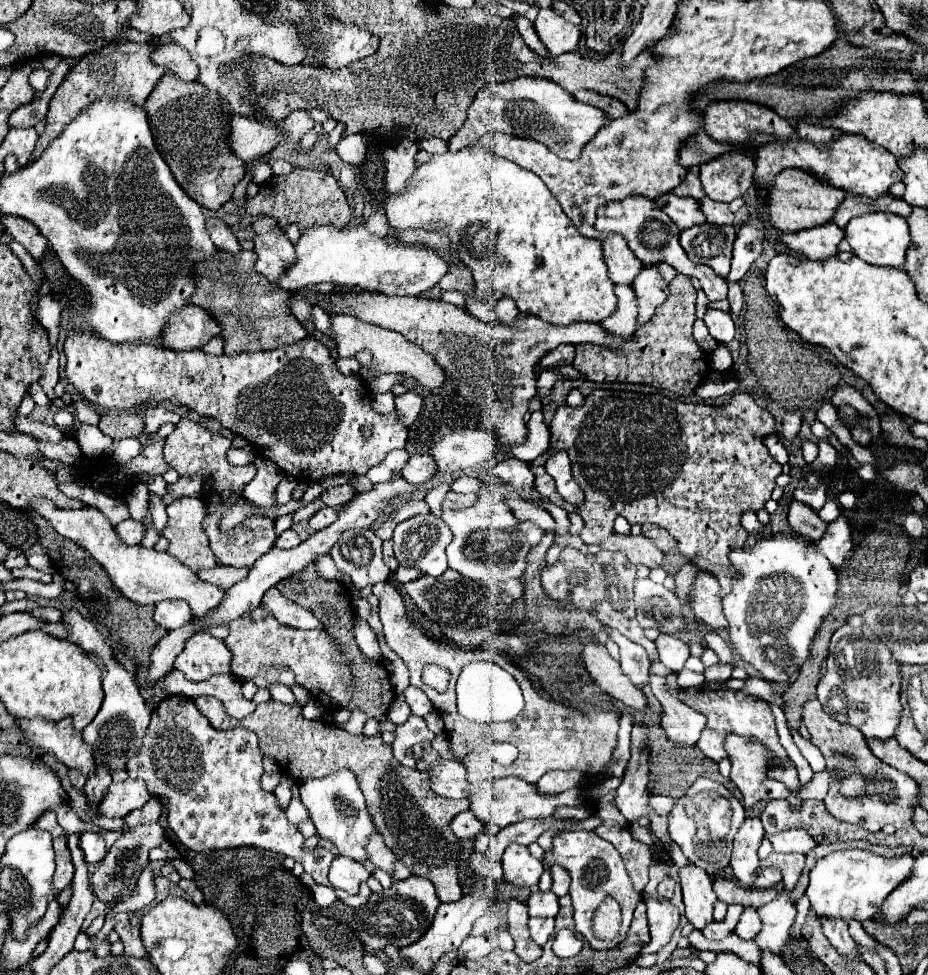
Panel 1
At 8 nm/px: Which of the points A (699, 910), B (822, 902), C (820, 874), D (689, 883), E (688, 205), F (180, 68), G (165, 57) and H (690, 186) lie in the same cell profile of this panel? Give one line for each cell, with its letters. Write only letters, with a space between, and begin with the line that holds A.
A D
B C
E
F G
H

